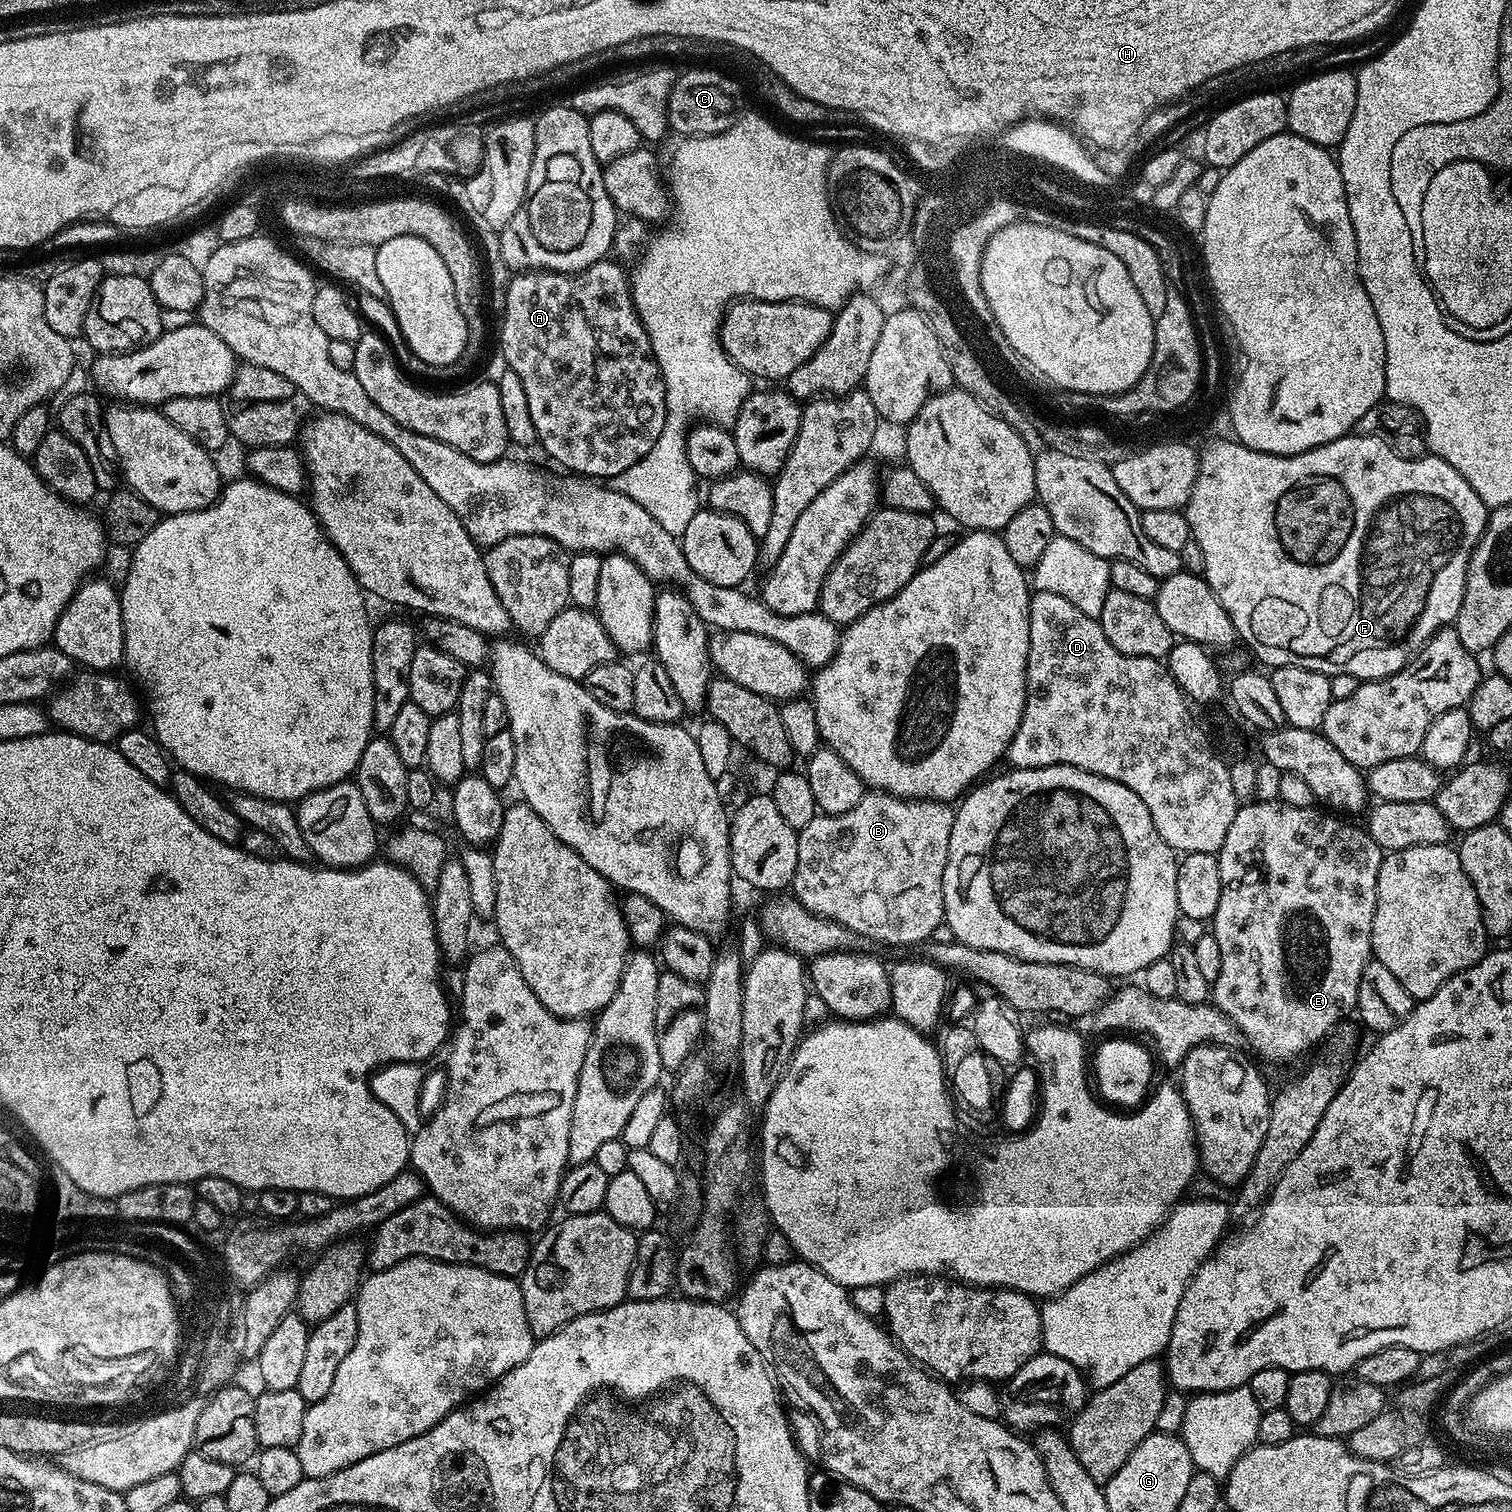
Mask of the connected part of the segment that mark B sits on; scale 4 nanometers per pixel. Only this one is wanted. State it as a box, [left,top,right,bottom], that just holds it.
[790,790,956,944]

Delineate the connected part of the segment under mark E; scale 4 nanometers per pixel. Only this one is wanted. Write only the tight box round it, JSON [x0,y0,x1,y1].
[1210,798,1386,1060]

